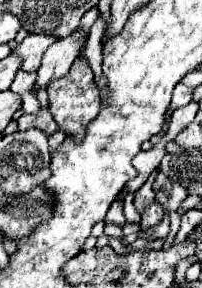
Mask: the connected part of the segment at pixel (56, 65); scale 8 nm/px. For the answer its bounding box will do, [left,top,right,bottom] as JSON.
[32,28,88,96]

